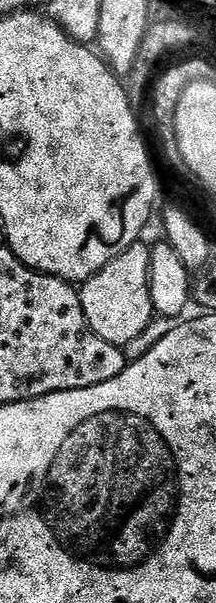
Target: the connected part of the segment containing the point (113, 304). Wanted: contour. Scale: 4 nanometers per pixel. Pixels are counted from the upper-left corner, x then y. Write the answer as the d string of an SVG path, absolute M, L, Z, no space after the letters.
M139 243L128 247L112 263L100 267L96 275L81 282L82 310L88 327L100 339L124 347L136 339L155 320L150 294L150 250L151 246Z

